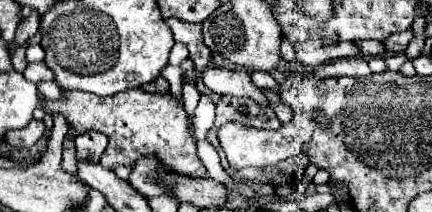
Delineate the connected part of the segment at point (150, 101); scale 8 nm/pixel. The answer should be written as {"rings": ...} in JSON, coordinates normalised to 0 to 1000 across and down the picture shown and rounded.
{"rings":[[[292,425],[255,462],[199,434],[153,434],[148,472],[97,472],[102,528],[148,538],[171,604],[171,642],[199,613],[227,613],[250,642],[250,698],[236,726],[236,783],[264,792],[269,774],[306,783],[315,745],[356,726],[389,792],[431,830],[477,830],[477,783],[454,726],[454,679],[440,632],[435,538],[398,443],[343,443],[333,425]]]}

